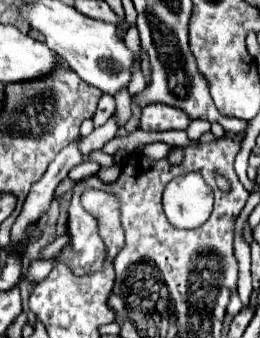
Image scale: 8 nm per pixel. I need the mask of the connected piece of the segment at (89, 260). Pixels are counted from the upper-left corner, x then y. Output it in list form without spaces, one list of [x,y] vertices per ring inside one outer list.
[[[96,176],[86,178],[74,186],[74,196],[68,208],[68,234],[72,240],[62,250],[60,260],[66,262],[76,274],[88,274],[102,268],[106,246],[98,234],[98,220],[86,212],[80,204],[80,196],[84,190],[94,188],[98,182]]]

